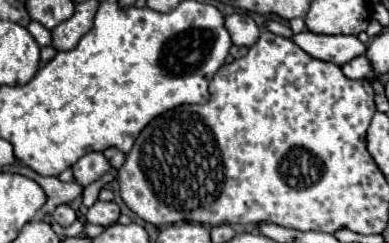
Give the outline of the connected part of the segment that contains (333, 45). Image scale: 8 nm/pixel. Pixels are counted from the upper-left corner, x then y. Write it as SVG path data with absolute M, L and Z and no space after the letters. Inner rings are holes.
M305 31L293 35L293 41L311 57L335 63L339 67L367 51L367 47L355 35L315 35Z

